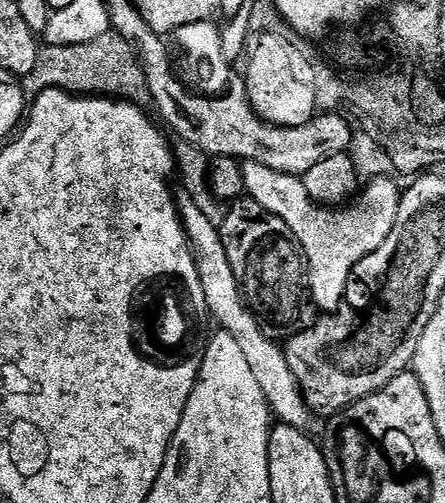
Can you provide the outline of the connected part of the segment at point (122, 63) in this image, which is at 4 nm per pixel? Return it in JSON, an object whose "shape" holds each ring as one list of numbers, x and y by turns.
{"shape":[[112,30,89,44,47,44,40,47,33,71,22,77,20,86,24,103,29,106,39,98,41,92,49,89,63,90,80,97,111,97,131,102,140,108,152,103,148,81,145,80,143,66,139,63,134,45]]}

